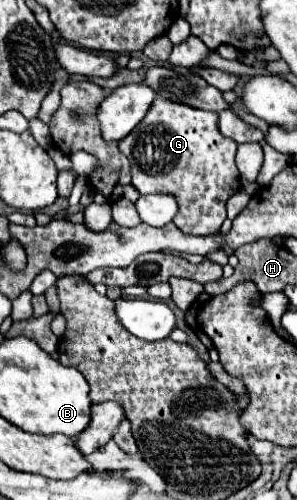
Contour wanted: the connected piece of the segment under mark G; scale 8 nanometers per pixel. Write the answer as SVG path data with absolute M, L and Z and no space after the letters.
M157 96L143 124L119 142L119 150L131 162L133 188L139 194L167 192L175 196L179 212L173 224L193 236L217 234L225 214L225 202L239 192L241 176L235 164L237 144L219 132L219 114L203 112Z

